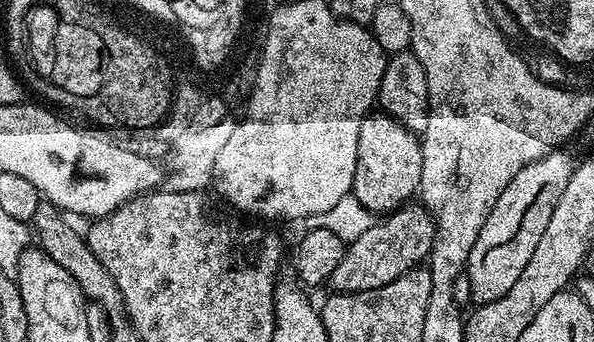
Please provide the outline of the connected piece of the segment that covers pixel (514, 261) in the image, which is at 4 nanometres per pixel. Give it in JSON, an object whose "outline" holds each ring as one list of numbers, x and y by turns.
{"outline":[[562,148,556,149,540,160,520,168,508,188,500,192,500,200,496,200,488,220,484,220,484,228,480,228,480,236,476,236,476,244,472,244,472,252,466,261,464,272,468,276,471,303,486,306,500,300,500,296,504,296,504,292,516,284,516,279,520,277,520,272,524,272,528,260,532,260,532,252,536,252,536,244,540,244,540,236,544,236,544,228,548,228,548,220,552,220,552,208,560,200,564,188,568,188,568,180,576,165,575,159,570,159,564,151]]}

